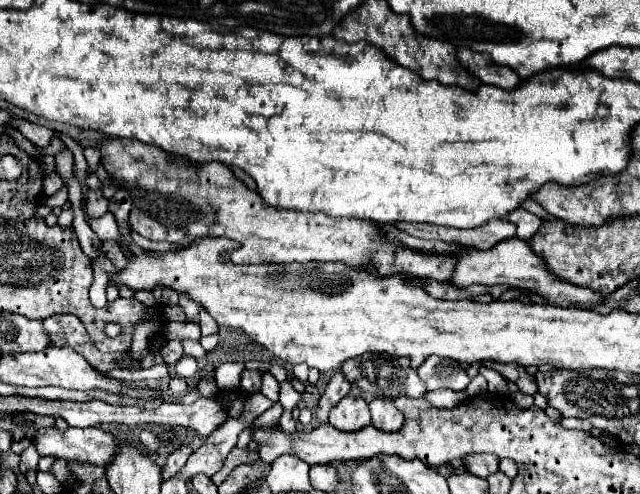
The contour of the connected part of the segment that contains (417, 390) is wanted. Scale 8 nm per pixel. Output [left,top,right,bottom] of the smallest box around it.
[403,367,425,399]

